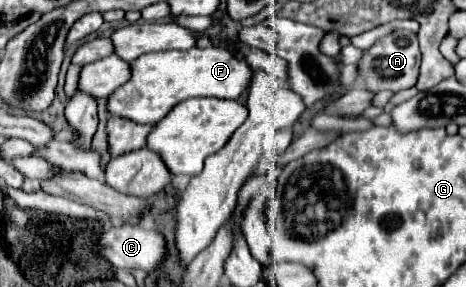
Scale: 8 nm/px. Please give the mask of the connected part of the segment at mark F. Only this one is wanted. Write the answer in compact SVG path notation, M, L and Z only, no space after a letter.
M220 44L186 52L154 52L140 56L132 62L132 80L122 84L108 100L108 112L114 116L130 118L140 124L156 124L170 112L178 102L194 96L230 98L238 100L248 88L252 78L252 68L244 58L238 58L236 50Z

